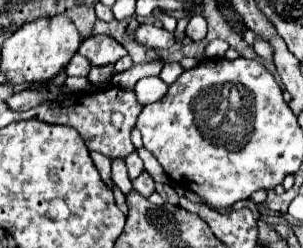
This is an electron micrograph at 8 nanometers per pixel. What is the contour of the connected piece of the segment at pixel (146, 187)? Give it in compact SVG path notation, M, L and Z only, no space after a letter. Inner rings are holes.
M144 170L132 184L134 184L134 188L136 188L144 198L148 198L148 196L154 192L154 180L152 180L152 176L150 176L146 170Z

